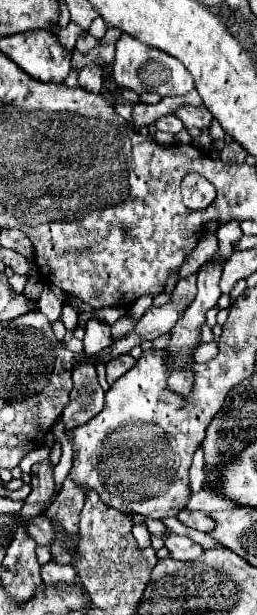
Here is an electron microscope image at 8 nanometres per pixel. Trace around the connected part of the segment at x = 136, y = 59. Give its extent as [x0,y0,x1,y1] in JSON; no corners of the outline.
[111,33,195,97]

